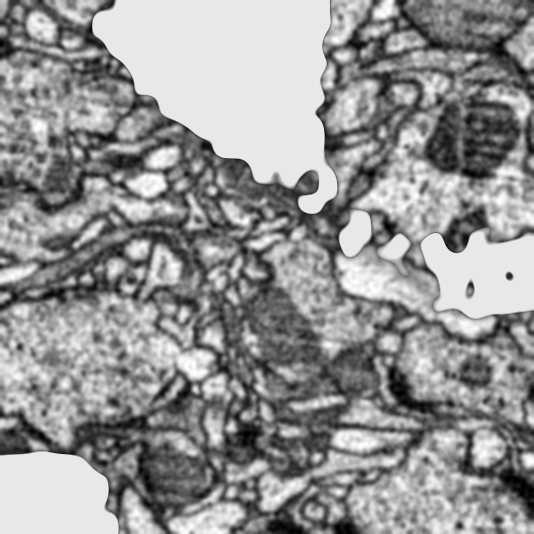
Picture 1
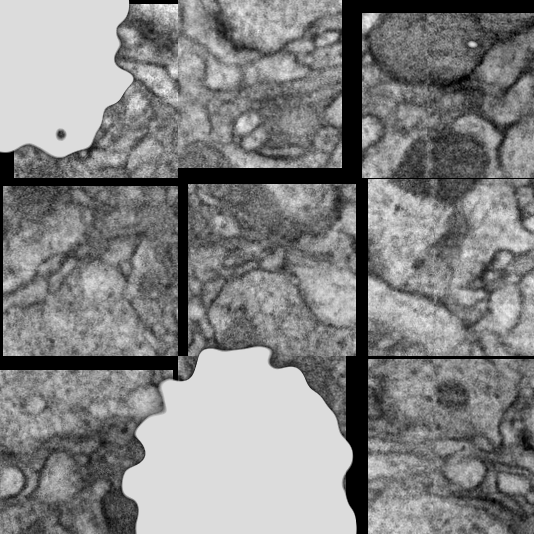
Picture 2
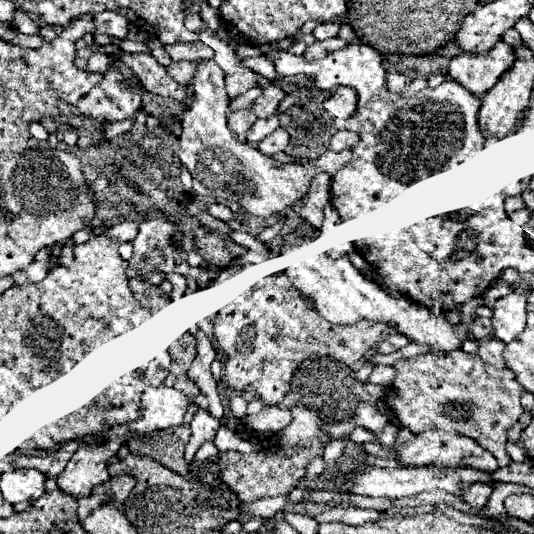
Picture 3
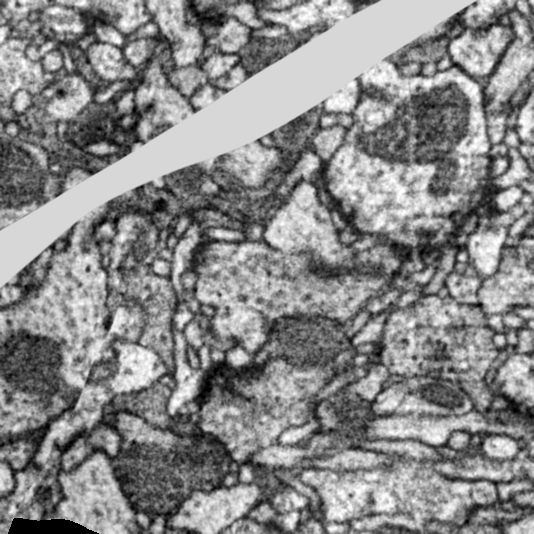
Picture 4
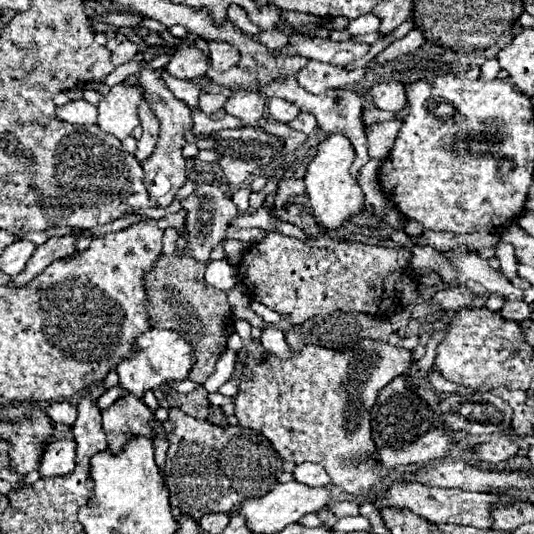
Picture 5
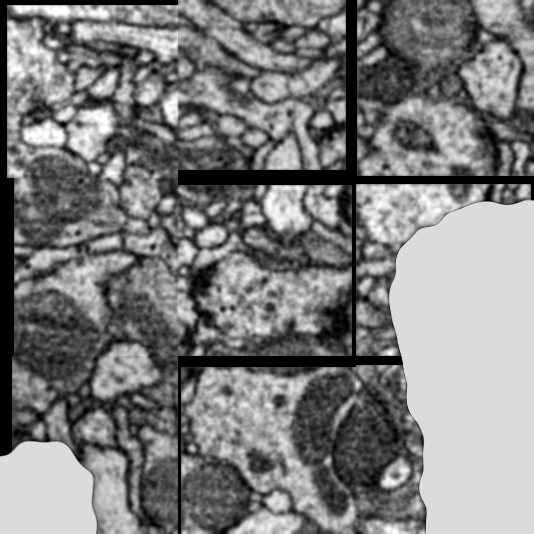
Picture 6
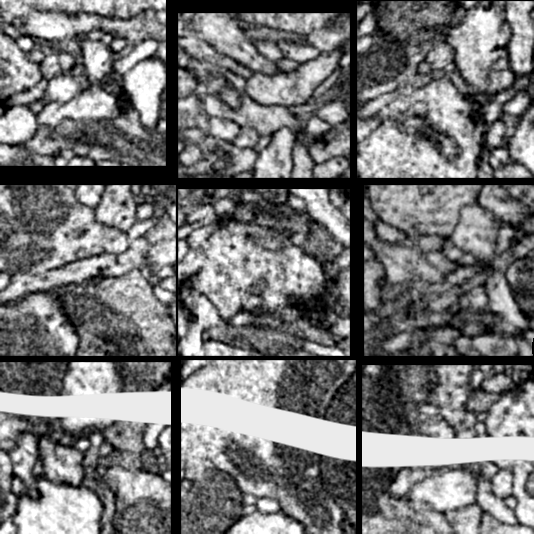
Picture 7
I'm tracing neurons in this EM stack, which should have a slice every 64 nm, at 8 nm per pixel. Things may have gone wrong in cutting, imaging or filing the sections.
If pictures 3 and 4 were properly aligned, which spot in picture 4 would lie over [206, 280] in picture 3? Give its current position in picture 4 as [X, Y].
[193, 257]

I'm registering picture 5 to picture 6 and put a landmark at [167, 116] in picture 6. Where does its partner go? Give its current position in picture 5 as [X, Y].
[200, 91]

